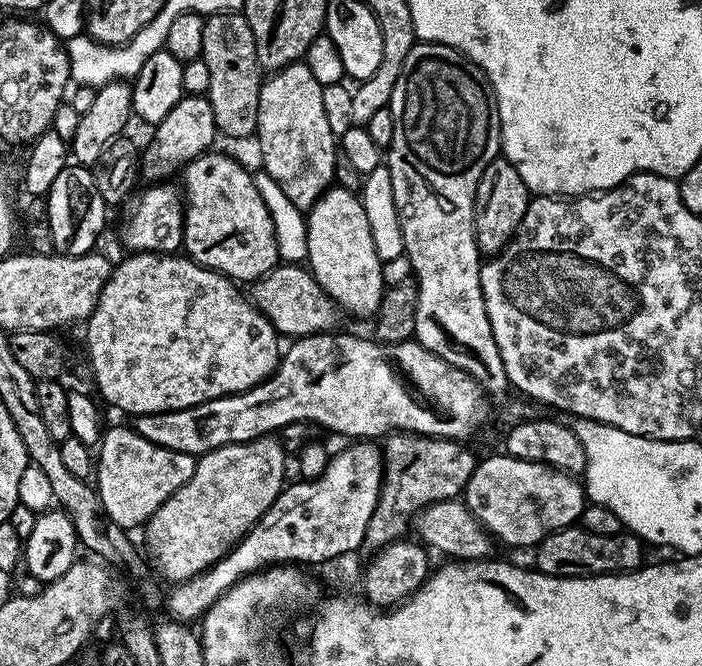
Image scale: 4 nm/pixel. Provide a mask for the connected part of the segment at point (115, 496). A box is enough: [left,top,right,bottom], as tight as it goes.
[102,430,197,530]

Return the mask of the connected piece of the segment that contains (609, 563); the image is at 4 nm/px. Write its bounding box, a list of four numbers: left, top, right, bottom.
[535,526,645,576]

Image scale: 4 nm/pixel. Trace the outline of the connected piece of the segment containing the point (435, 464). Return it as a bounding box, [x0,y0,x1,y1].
[363,432,478,550]

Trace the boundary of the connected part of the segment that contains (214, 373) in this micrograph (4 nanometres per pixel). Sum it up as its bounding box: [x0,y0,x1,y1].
[86,252,282,417]

